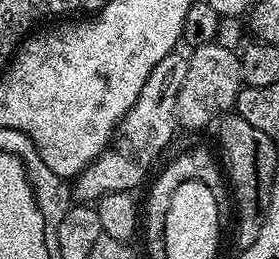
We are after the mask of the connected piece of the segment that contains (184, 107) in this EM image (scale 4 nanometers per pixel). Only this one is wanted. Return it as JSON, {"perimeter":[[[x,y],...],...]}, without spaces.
{"perimeter":[[[215,41],[197,46],[195,50],[188,55],[186,81],[182,81],[182,89],[178,93],[178,105],[176,106],[177,124],[179,124],[183,130],[185,127],[188,131],[200,131],[207,125],[207,123],[214,122],[213,124],[215,124],[221,116],[231,112],[233,108],[235,108],[236,98],[238,97],[241,86],[240,56],[235,50],[223,48],[222,45]]]}

